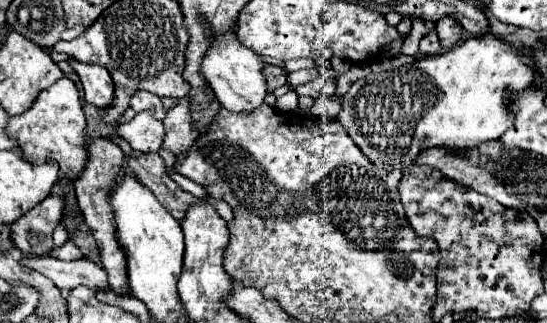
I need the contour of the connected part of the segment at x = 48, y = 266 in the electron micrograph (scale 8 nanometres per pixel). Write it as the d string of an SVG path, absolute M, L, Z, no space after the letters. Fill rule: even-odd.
M51 255L25 259L21 261L25 267L39 271L41 275L49 277L59 289L75 289L77 285L87 285L89 289L107 289L107 273L103 267L95 265L89 259L79 261L61 261Z

